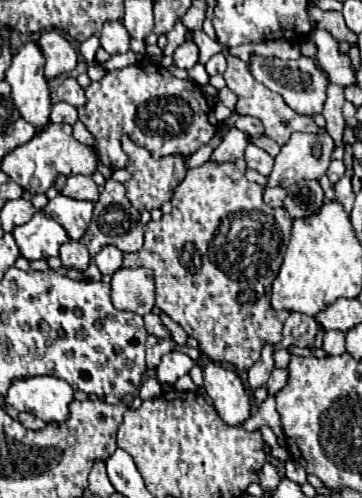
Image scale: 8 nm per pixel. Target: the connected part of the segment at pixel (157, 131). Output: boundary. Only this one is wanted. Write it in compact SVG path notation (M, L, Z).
M139 62L121 70L111 70L103 80L85 88L87 104L79 108L79 120L97 138L97 154L109 168L125 168L127 156L117 144L117 136L129 134L155 156L189 156L211 140L217 120L209 100L191 80L171 76L161 64Z

